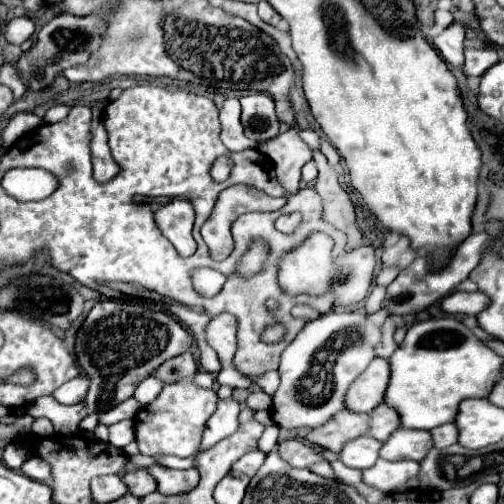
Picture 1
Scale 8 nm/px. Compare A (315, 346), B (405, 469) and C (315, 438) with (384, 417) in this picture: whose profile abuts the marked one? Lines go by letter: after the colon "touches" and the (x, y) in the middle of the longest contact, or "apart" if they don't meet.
A: apart
B: apart
C: touches (369, 424)

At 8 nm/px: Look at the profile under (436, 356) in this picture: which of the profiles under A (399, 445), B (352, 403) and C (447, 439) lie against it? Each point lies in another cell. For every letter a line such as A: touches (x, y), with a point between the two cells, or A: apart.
A: touches (414, 428)
B: touches (388, 379)
C: touches (441, 424)

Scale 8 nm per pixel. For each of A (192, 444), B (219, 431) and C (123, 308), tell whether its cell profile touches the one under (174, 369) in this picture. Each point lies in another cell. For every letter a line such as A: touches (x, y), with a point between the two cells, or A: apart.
A: touches (178, 380)
B: apart
C: touches (171, 358)

